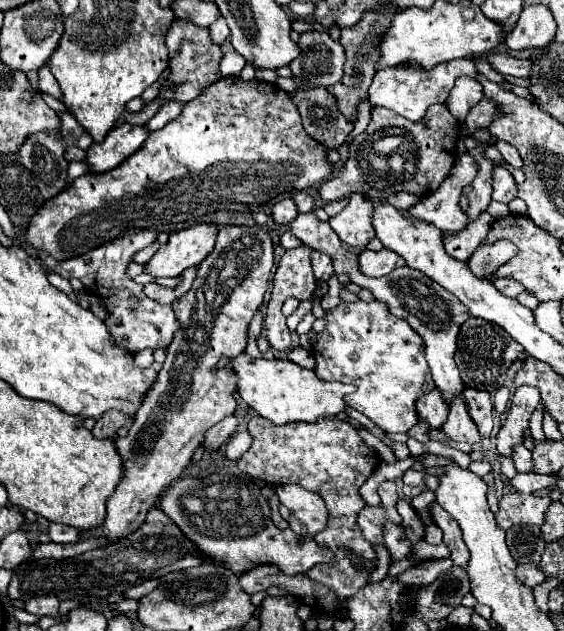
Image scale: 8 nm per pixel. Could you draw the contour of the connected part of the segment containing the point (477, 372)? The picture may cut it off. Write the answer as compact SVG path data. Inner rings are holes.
M472 317L460 327L456 365L460 369L460 377L466 387L474 387L488 393L498 391L504 385L508 367L520 353L522 353L522 347L518 345L518 341L514 341L500 325Z

